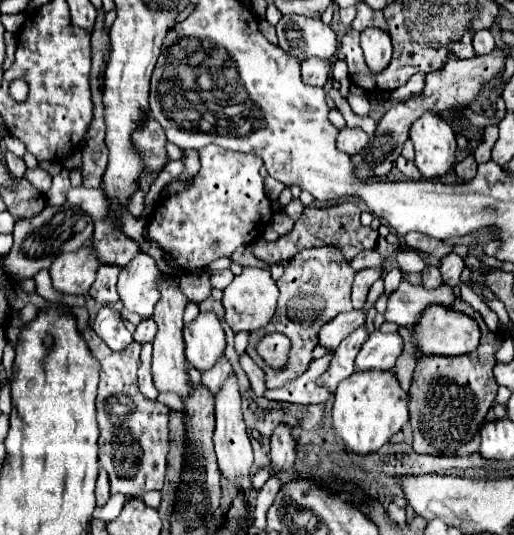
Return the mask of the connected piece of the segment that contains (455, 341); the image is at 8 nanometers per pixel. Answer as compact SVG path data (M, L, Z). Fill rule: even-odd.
M430 304L426 306L420 314L416 324L410 328L410 338L414 344L414 358L424 358L424 356L460 356L474 352L480 344L480 326L478 322L458 310L452 310L442 304Z

